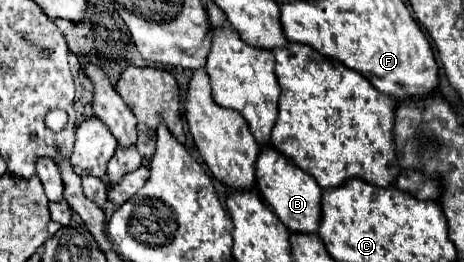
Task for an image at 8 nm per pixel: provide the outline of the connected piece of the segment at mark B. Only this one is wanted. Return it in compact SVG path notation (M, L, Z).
M272 146L262 148L258 164L256 164L256 188L264 202L276 212L280 222L296 234L316 234L320 218L322 218L322 188L318 182L306 174L304 170L296 168L288 158L276 152Z

